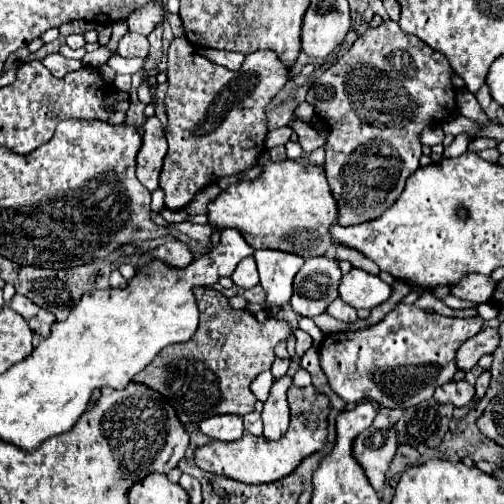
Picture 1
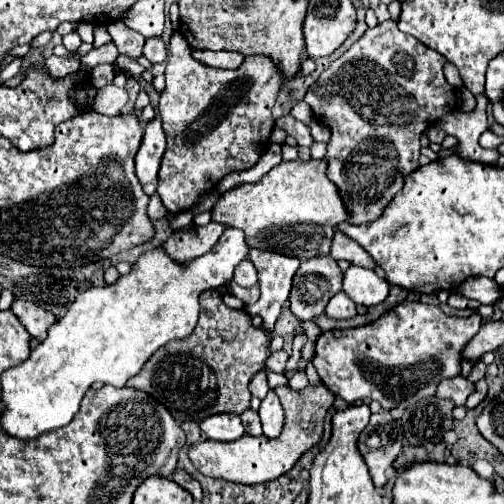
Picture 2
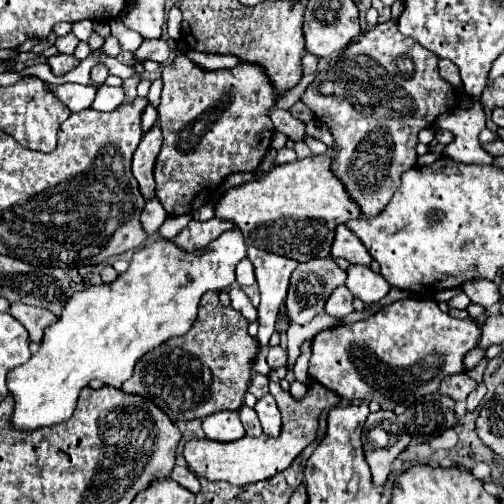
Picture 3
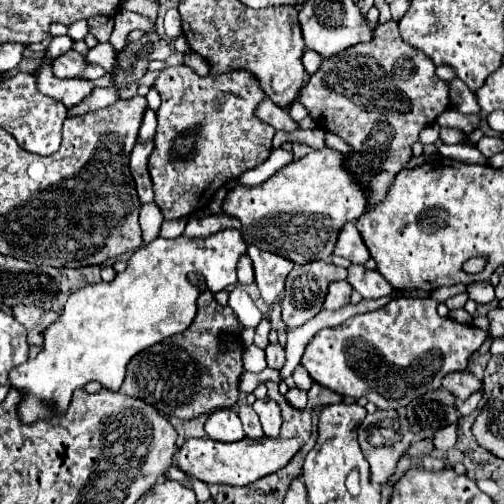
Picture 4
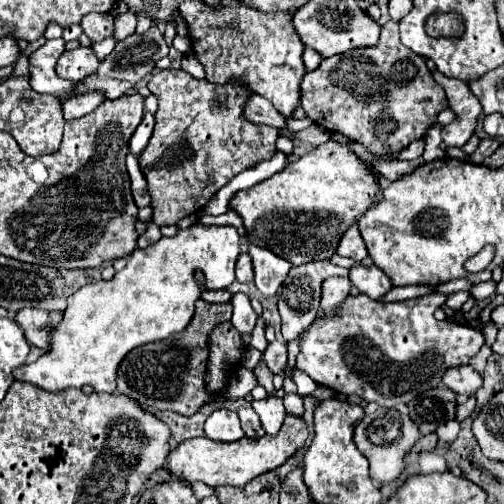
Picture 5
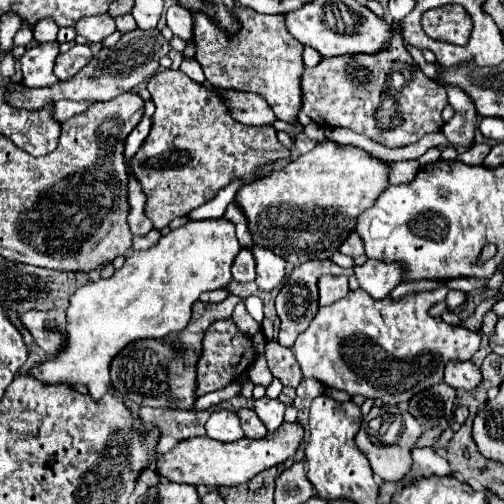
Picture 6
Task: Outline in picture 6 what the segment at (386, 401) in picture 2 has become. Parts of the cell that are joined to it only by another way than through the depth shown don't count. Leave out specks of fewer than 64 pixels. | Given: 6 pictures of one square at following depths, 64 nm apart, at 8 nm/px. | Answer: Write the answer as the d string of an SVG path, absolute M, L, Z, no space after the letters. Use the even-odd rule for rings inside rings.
M443 285L434 292L418 292L402 300L374 300L360 288L354 292L350 290L348 296L340 298L336 304L320 308L310 326L296 338L292 352L302 368L302 374L322 382L326 388L344 390L350 396L362 394L364 398L382 400L384 404L410 400L418 390L440 384L446 362L470 360L480 348L478 332L464 326L450 326L430 316L430 308L444 301L448 291ZM376 348L378 354L374 354ZM396 360L400 364L410 362L406 376L400 372L400 380L386 386L382 376L390 374L390 364ZM410 380L414 380L414 384Z

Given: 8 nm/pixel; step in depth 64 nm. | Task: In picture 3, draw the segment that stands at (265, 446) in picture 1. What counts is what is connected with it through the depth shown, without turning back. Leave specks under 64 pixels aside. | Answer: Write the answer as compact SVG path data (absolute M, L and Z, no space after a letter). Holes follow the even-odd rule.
M270 382L270 394L276 398L278 408L282 412L282 432L278 438L270 436L258 436L258 438L240 438L236 442L220 444L214 440L190 440L184 446L184 458L192 472L198 476L204 476L208 480L224 480L234 486L244 486L260 480L268 480L288 468L288 464L294 462L294 458L316 440L318 436L318 418L322 410L328 406L336 406L340 402L340 396L336 396L332 390L324 388L322 384L314 382L308 386L308 392L302 400L296 400L290 392L282 390L280 384Z

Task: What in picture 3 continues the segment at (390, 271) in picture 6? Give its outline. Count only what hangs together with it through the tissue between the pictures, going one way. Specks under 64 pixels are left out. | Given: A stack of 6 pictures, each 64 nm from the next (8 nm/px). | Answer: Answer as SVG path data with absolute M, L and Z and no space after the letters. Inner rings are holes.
M350 266L346 272L346 288L352 292L354 298L360 298L364 304L374 304L382 300L390 290L390 284L382 278L382 274L372 272L368 266Z

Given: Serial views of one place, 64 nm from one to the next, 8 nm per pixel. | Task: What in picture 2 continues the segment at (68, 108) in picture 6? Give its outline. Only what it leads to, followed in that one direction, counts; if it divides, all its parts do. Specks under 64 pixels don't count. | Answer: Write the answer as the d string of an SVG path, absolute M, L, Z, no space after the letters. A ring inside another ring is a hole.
M110 84L108 88L100 88L94 100L94 110L100 114L108 114L108 116L116 116L122 112L122 108L128 102L128 92L124 88L118 88L114 84Z

